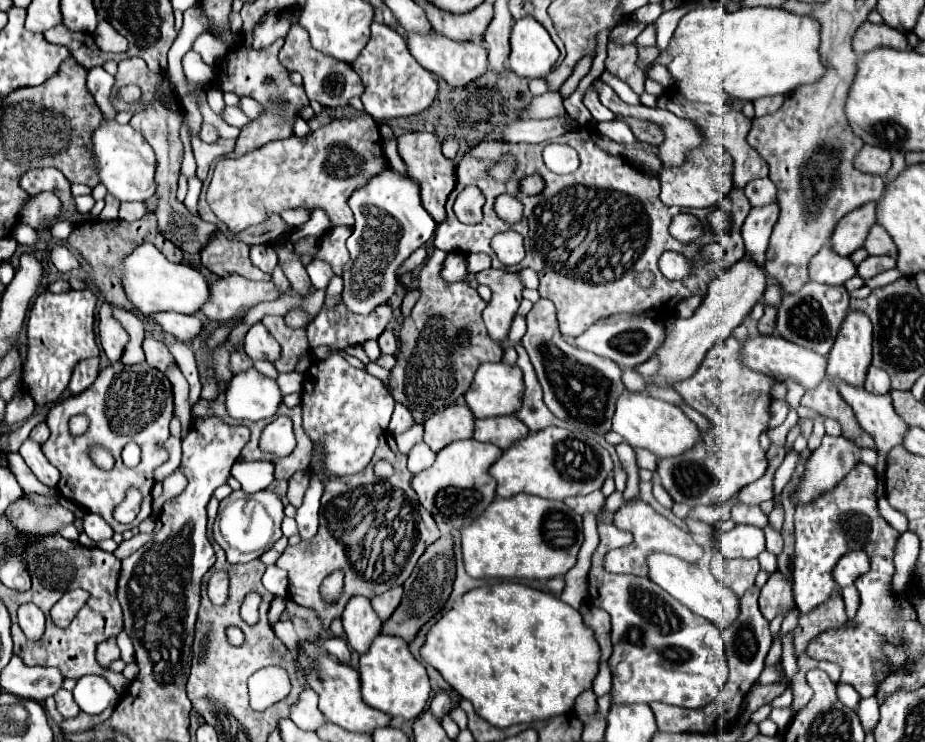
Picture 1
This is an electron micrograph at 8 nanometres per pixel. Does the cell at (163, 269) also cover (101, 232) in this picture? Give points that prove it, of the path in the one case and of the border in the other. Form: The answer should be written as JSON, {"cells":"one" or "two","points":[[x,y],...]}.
{"cells":"two","points":[[125,293],[121,285],[122,260],[143,243],[154,243],[157,249],[160,249],[161,253],[169,261],[177,263],[184,261]]}

